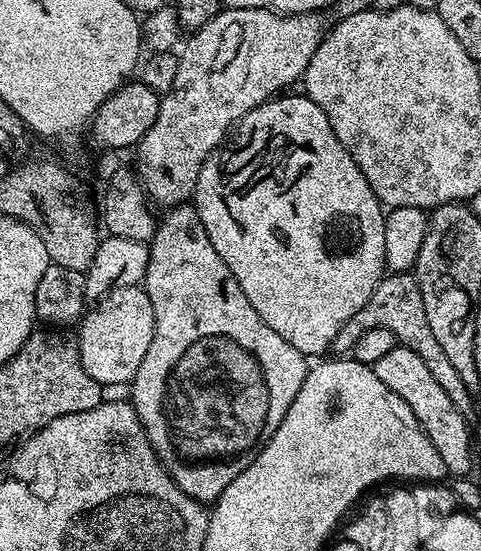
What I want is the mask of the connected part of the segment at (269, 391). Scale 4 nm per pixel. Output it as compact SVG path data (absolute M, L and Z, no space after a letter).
M182 203L172 206L166 213L169 214L165 218L160 218L157 233L149 245L149 266L143 282L145 294L151 299L151 307L155 311L157 326L153 332L151 347L147 347L147 355L143 355L143 363L139 363L139 371L133 376L131 404L134 411L137 412L137 418L141 420L142 427L145 428L145 434L151 447L164 463L173 482L188 497L194 497L195 500L202 503L213 503L231 487L233 480L260 455L261 449L273 438L275 431L283 423L291 403L295 403L295 395L299 395L299 387L303 387L310 366L304 355L295 351L295 347L291 347L291 343L287 343L287 339L283 339L283 335L271 331L271 327L267 327L267 323L263 323L263 319L259 319L259 311L255 311L255 307L251 307L251 299L247 299L247 295L243 295L243 287L239 287L231 267L215 249L215 243L209 238L201 215L196 208L192 204Z

